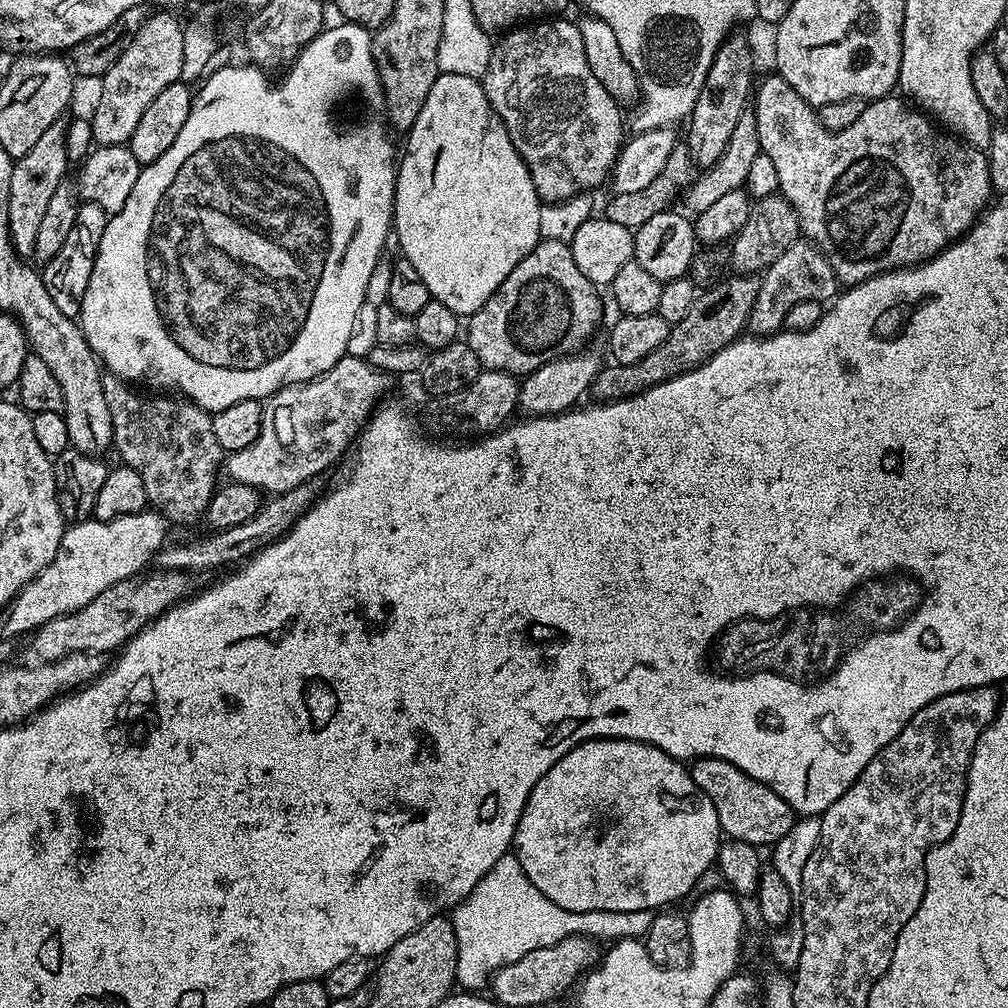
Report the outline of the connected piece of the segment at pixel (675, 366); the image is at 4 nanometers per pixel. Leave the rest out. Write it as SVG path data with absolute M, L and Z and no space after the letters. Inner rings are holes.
M732 274L720 283L703 289L697 295L694 306L690 306L686 318L672 325L672 333L666 338L666 342L662 342L662 346L658 346L658 350L650 353L641 364L613 363L601 368L590 389L591 399L596 402L611 402L637 396L656 384L664 384L667 380L706 363L711 356L718 354L745 331L759 289L760 281L752 274Z

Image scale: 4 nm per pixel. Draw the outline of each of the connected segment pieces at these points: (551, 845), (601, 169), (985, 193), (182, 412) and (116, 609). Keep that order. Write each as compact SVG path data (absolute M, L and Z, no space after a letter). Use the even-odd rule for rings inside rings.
M587 740L574 746L530 790L526 806L522 810L522 818L518 818L516 833L512 839L512 848L530 882L554 902L554 906L562 906L562 910L571 912L637 912L638 910L664 910L675 900L688 896L692 887L703 878L716 862L716 855L722 843L722 833L718 822L718 810L714 810L714 802L706 798L706 794L696 785L691 771L681 761L670 754L658 750L653 744L643 744L641 740Z
M548 18L505 31L501 35L505 36L495 41L488 69L482 77L486 98L498 118L502 118L510 142L514 142L514 150L518 150L530 170L536 192L544 202L568 200L587 193L587 188L598 187L603 180L605 183L626 140L626 120L620 117L621 105L606 94L602 82L590 71L579 23L560 19L564 18Z
M779 74L771 75L766 77L761 84L759 81L754 88L754 113L761 153L766 158L770 158L770 162L774 162L774 170L778 173L778 182L780 183L779 195L788 200L790 206L798 214L801 233L809 241L814 242L816 247L828 257L836 279L841 285L861 284L863 280L868 280L871 276L879 276L881 272L923 264L930 257L937 256L952 241L959 240L965 232L969 232L985 209L989 207L988 196L991 197L993 191L987 155L981 149L963 143L947 131L941 130L923 111L909 106L903 99L895 100L895 95L889 94L865 103L862 118L858 118L858 122L854 122L854 126L846 126L846 130L841 132L831 132L822 127L819 119L814 115L813 105L806 103L793 90L790 82L786 82Z
M111 374L105 375L102 382L102 390L106 394L106 406L110 410L114 452L124 459L121 460L123 467L138 470L138 475L146 486L149 505L163 512L173 525L192 524L196 519L199 521L208 509L210 498L218 487L216 471L219 470L222 459L214 434L212 413L198 407L187 398L177 398L172 394L139 396L132 388L135 387L129 381Z
M152 570L139 578L118 582L110 586L110 590L102 590L94 602L86 602L86 606L54 618L31 633L29 640L32 641L28 644L28 652L33 656L31 659L38 664L49 664L66 658L72 652L115 653L123 649L141 628L187 599L193 591L191 580L184 572Z

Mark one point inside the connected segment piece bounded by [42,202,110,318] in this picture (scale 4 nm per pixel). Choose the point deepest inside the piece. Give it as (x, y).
(67, 276)

